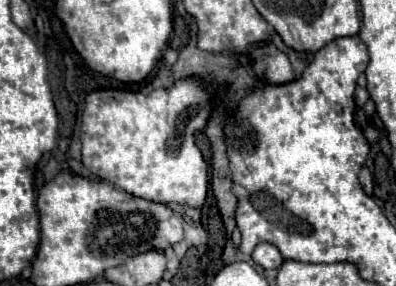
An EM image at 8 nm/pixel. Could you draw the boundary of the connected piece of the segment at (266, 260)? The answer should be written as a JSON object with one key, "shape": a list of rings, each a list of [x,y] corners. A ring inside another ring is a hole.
{"shape":[[[267,242],[257,244],[257,248],[253,250],[251,258],[253,258],[253,262],[255,262],[255,264],[263,266],[265,270],[279,268],[279,266],[283,264],[283,256],[281,256],[281,252],[279,252],[273,244],[267,244]]]}

